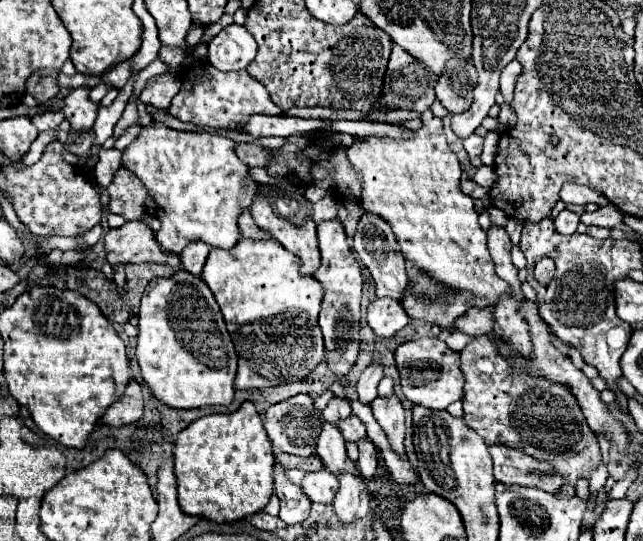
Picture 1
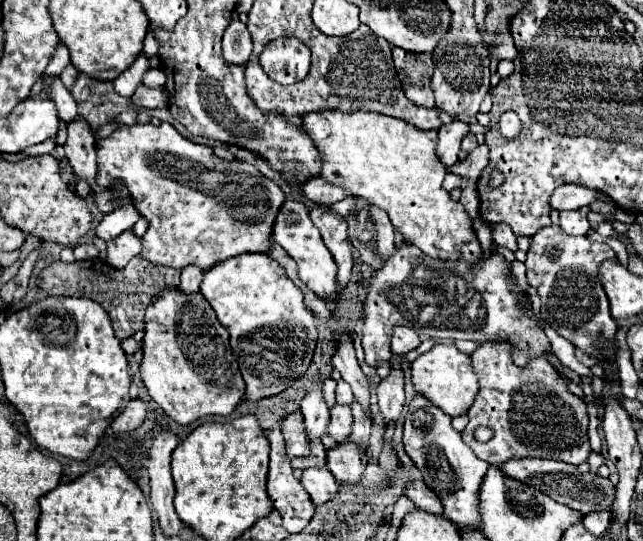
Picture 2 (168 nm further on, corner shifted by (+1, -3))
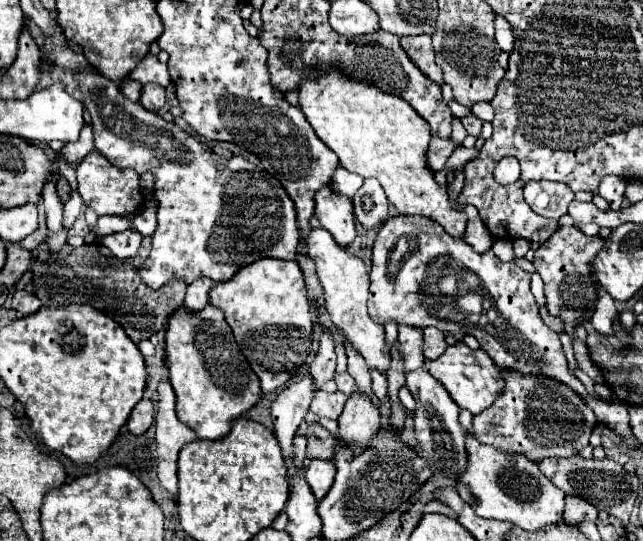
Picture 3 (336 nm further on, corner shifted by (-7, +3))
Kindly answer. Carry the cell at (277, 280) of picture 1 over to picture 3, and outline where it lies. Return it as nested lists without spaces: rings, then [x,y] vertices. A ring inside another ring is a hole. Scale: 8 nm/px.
[[[262,257],[242,267],[230,281],[216,283],[210,289],[210,305],[224,311],[226,323],[232,327],[236,343],[256,371],[264,393],[278,391],[308,369],[314,321],[304,275],[296,261]]]

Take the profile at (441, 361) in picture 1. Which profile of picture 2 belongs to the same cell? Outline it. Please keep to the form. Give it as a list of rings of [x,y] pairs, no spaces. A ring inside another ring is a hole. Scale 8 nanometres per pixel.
[[[438,343],[424,355],[420,355],[412,365],[412,383],[416,393],[424,395],[436,407],[440,407],[450,417],[460,417],[468,413],[480,385],[478,375],[470,365],[470,355],[462,353],[454,343]]]

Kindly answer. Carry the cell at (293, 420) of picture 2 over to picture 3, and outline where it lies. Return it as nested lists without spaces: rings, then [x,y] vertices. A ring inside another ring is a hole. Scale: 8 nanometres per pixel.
[[[296,435],[294,437],[294,467],[302,469],[302,461],[304,461],[304,453],[306,453],[306,435]]]

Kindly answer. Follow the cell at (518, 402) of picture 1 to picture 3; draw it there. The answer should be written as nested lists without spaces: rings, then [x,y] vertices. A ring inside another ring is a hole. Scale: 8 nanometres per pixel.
[[[502,369],[500,375],[504,381],[504,391],[496,397],[492,407],[474,415],[472,421],[474,437],[480,443],[492,445],[512,455],[524,455],[530,461],[544,457],[572,457],[588,445],[588,437],[596,425],[596,415],[568,385],[546,375],[524,375],[514,369]],[[488,423],[498,425],[498,429],[488,433]]]

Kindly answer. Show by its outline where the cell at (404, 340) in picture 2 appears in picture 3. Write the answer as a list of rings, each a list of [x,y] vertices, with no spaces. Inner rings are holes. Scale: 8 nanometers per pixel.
[[[426,327],[422,333],[424,333],[424,345],[422,345],[424,357],[426,359],[436,359],[438,355],[442,355],[442,351],[448,347],[444,343],[444,333],[434,329],[434,327]]]

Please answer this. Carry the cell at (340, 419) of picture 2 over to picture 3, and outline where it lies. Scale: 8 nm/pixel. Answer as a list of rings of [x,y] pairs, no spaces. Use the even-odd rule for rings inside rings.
[[[316,391],[314,399],[310,403],[310,411],[314,411],[318,417],[328,417],[328,419],[338,419],[344,405],[348,401],[348,395],[342,395],[340,391],[336,393],[326,393],[326,391]]]

